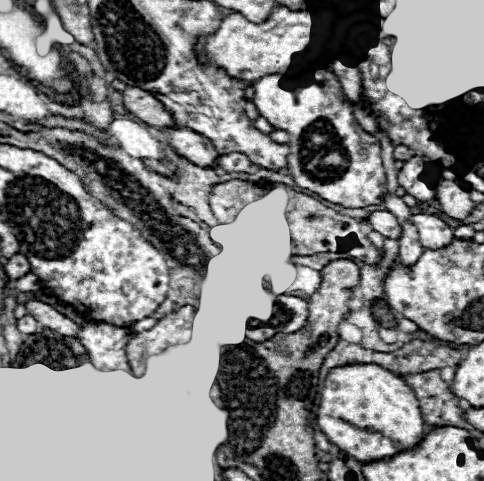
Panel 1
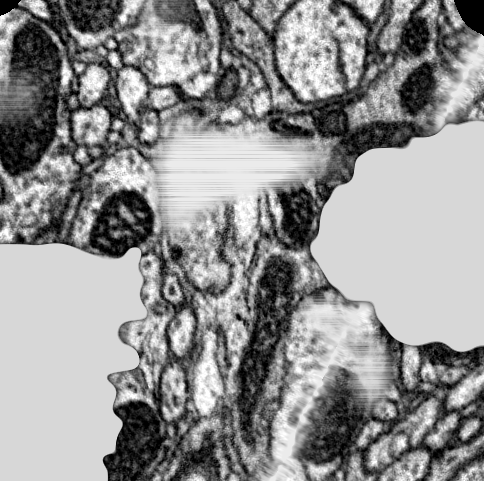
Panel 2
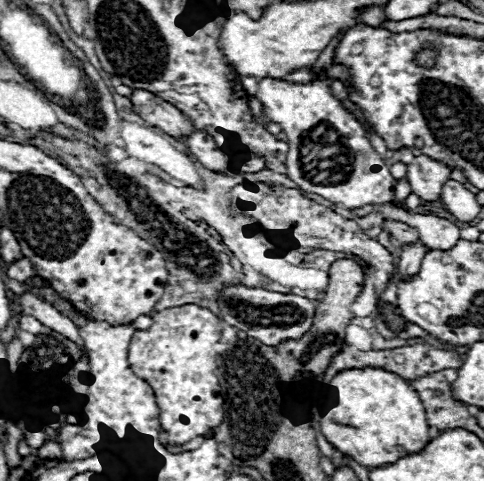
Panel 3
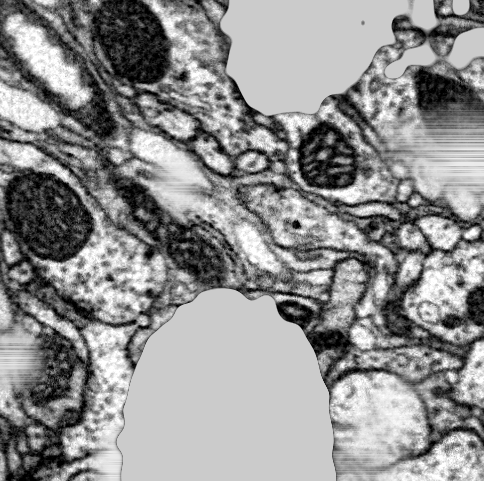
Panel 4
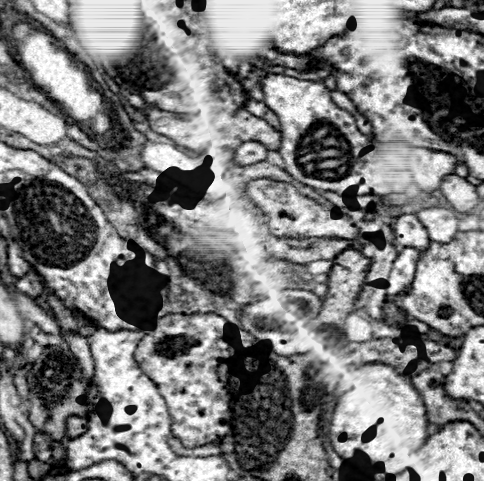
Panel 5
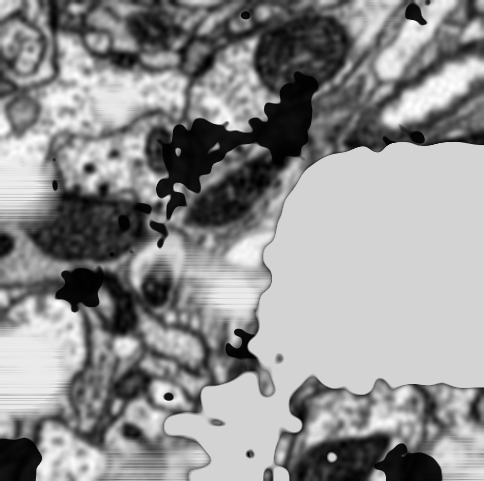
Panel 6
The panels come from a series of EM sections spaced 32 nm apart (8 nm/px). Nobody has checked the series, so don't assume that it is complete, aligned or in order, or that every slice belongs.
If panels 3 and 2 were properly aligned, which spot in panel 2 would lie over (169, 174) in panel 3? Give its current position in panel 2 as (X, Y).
(219, 345)

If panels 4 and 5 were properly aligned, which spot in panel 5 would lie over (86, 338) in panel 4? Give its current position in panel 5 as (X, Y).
(91, 347)

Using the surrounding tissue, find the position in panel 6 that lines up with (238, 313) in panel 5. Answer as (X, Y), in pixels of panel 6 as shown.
(180, 220)

